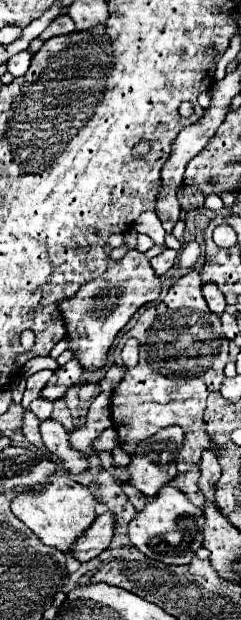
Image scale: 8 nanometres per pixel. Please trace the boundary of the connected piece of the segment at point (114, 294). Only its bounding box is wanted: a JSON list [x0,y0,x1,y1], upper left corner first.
[59,250,161,370]

